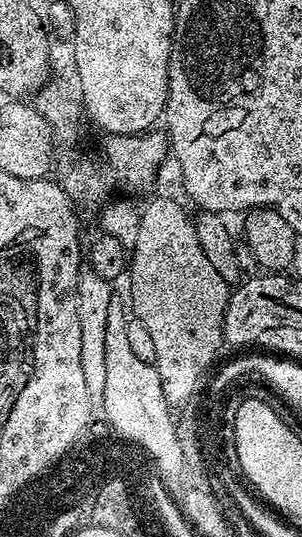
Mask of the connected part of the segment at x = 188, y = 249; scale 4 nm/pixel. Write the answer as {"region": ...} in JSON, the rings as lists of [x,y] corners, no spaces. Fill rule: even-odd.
{"region":[[[155,199],[141,211],[141,229],[137,229],[137,241],[129,255],[129,279],[131,275],[130,310],[134,318],[145,323],[156,350],[154,364],[157,369],[163,368],[164,391],[174,403],[183,403],[191,394],[198,370],[204,362],[203,351],[213,353],[224,350],[223,318],[227,308],[229,285],[209,265],[209,257],[205,257],[205,249],[201,249],[201,241],[197,241],[197,233],[192,216],[175,199]]]}

